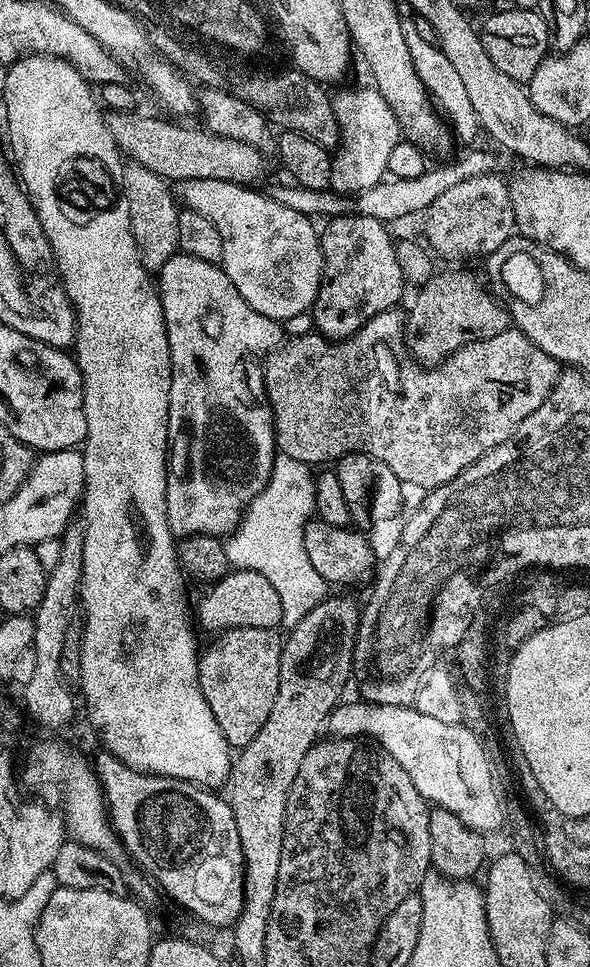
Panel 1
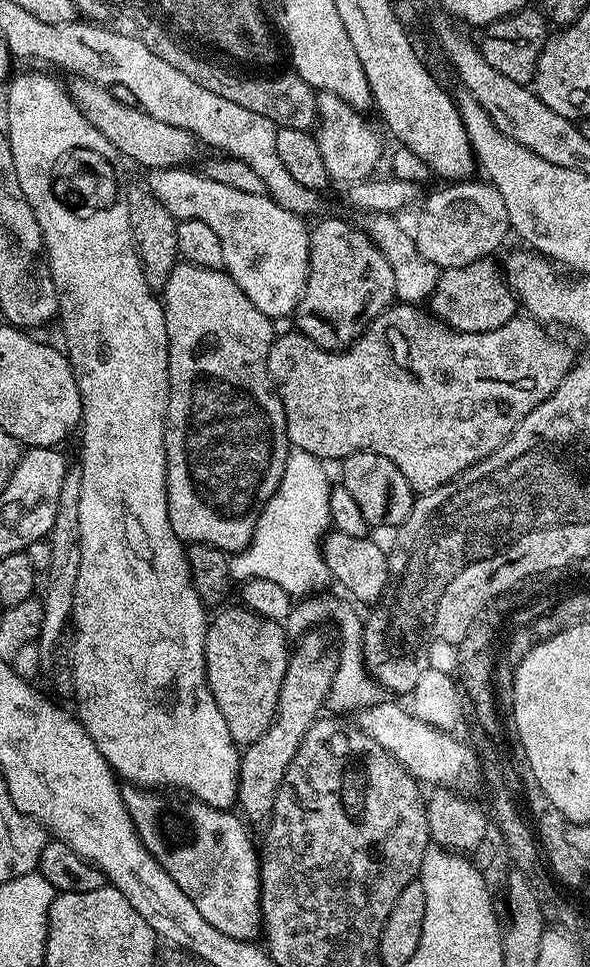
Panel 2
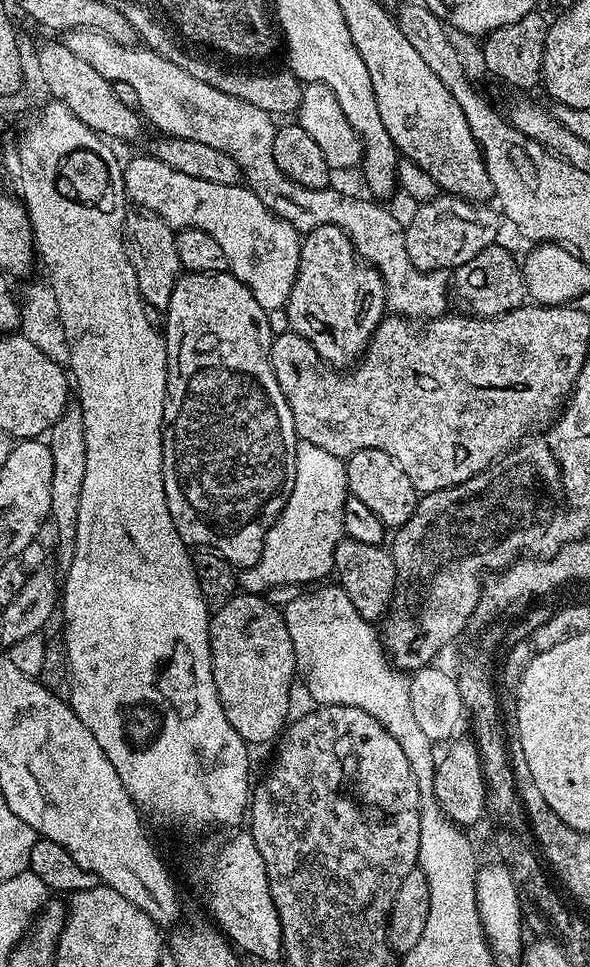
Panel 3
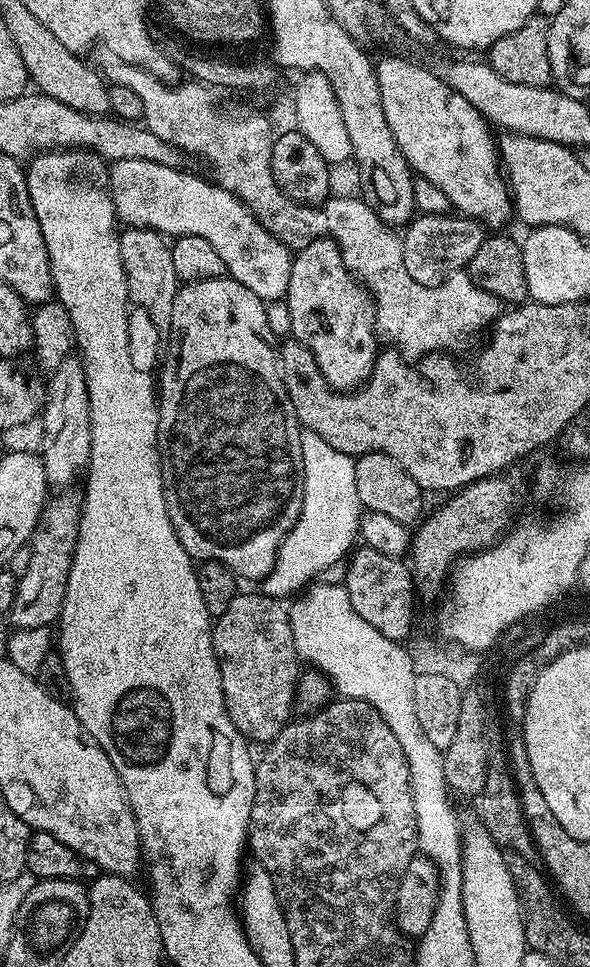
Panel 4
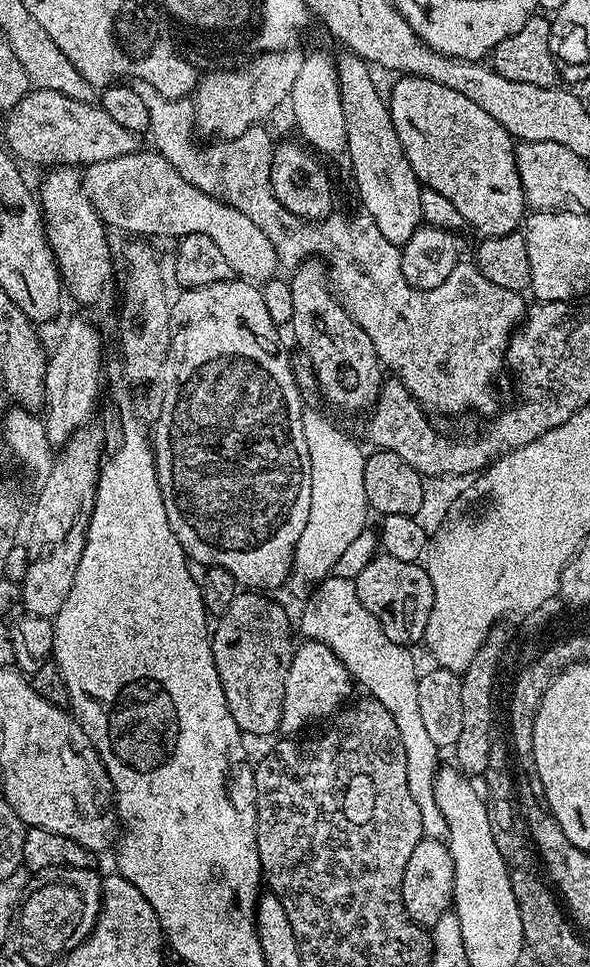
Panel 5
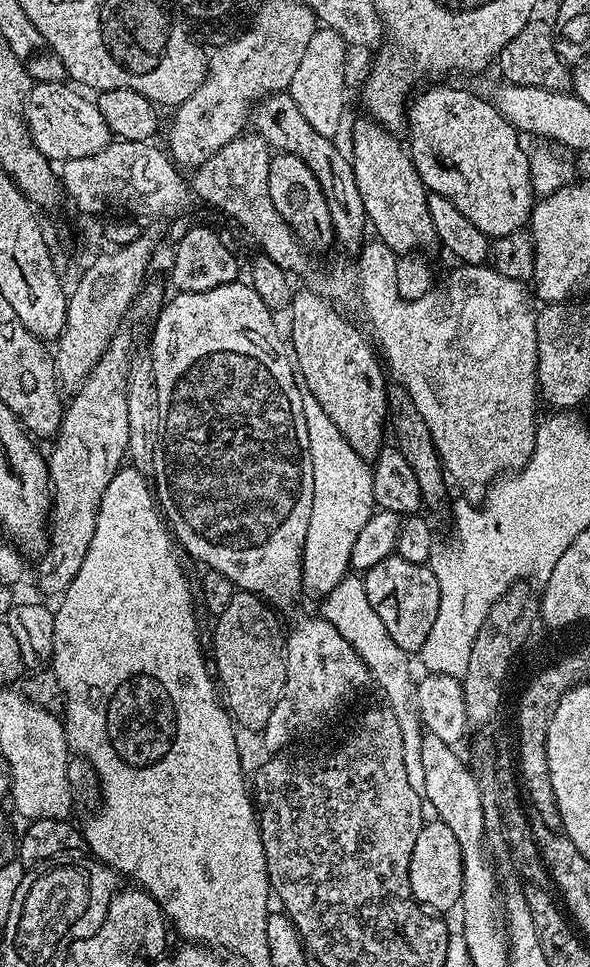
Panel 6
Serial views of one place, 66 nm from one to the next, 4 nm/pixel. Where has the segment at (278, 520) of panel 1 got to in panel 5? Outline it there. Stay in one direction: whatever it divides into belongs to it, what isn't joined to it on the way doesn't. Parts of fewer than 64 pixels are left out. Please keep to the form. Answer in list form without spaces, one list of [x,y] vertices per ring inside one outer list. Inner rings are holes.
[[[305,407],[302,414],[302,434],[306,437],[306,450],[310,450],[310,518],[306,518],[306,530],[298,538],[298,546],[292,552],[292,576],[300,580],[319,582],[332,575],[334,562],[346,551],[346,546],[369,523],[370,509],[364,481],[365,449],[360,449],[328,416],[316,408]]]

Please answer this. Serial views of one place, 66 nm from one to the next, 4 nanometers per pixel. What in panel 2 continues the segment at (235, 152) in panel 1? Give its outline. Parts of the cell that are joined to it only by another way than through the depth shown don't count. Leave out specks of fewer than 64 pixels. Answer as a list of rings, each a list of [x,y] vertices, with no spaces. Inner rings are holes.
[[[76,78],[70,84],[72,100],[78,110],[94,126],[94,130],[102,133],[111,144],[120,151],[121,157],[141,164],[144,170],[153,168],[179,168],[191,165],[196,156],[198,141],[192,133],[178,126],[166,126],[166,122],[146,114],[138,106],[122,106],[122,102],[114,102],[111,91],[94,80]]]

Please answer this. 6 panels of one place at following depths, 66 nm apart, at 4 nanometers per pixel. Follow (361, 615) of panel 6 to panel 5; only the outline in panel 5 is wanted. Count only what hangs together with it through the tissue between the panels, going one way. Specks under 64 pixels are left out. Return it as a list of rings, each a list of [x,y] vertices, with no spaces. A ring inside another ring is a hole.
[[[329,576],[327,580],[315,585],[312,597],[304,604],[298,620],[298,632],[308,640],[317,640],[330,650],[346,666],[353,681],[365,688],[367,695],[373,700],[382,702],[394,722],[398,726],[398,734],[402,734],[402,746],[406,746],[406,782],[410,786],[410,794],[414,802],[418,802],[418,814],[422,814],[422,830],[430,840],[444,840],[448,835],[446,818],[442,818],[442,810],[438,810],[438,802],[434,800],[434,778],[436,769],[441,763],[441,749],[434,746],[426,725],[422,723],[422,713],[418,711],[418,682],[420,676],[416,672],[416,660],[409,649],[398,642],[390,642],[386,638],[386,630],[362,606],[358,598],[355,580]]]

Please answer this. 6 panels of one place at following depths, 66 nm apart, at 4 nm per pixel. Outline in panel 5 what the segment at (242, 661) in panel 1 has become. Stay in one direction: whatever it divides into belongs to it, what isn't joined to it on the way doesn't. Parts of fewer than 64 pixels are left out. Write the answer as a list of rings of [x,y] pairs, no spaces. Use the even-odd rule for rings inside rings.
[[[260,590],[237,591],[230,610],[218,617],[210,632],[214,666],[218,666],[226,706],[230,706],[234,722],[248,738],[280,732],[286,678],[294,655],[293,621],[291,624],[287,610],[268,596]]]

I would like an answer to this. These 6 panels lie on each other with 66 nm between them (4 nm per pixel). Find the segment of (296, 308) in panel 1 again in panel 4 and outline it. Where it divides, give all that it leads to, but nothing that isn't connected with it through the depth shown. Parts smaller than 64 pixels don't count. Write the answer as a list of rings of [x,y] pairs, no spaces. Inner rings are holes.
[[[124,160],[113,163],[106,176],[106,184],[116,207],[117,221],[121,225],[134,228],[153,228],[156,232],[163,232],[168,238],[178,236],[206,238],[206,242],[210,242],[210,246],[218,250],[225,273],[231,279],[242,282],[242,286],[254,290],[256,297],[262,301],[283,301],[288,294],[293,253],[277,236],[270,234],[270,230],[266,230],[262,222],[256,220],[254,213],[240,199],[227,192],[221,184],[208,178],[203,180],[200,176],[191,176],[186,171],[183,167],[171,168],[154,161]]]

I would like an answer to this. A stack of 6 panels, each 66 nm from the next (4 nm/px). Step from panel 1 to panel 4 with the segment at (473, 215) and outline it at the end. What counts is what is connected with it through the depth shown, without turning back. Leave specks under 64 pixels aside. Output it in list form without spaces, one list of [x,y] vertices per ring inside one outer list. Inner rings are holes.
[[[417,215],[402,232],[402,258],[406,258],[406,270],[410,278],[414,278],[414,282],[422,282],[422,286],[434,286],[441,284],[450,274],[465,271],[474,254],[478,254],[478,246],[482,246],[485,235],[485,225],[479,220],[469,220],[466,216]]]

